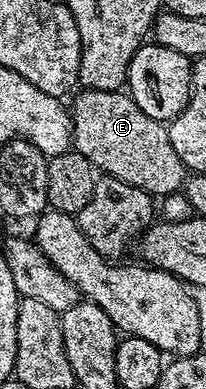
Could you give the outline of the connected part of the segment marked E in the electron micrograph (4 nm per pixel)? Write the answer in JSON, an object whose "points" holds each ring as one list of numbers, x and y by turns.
{"points":[[82,89,71,102,72,145,98,171,117,178,135,189,145,190,153,198,180,191,187,171,169,142,166,125,145,114,124,91]]}

